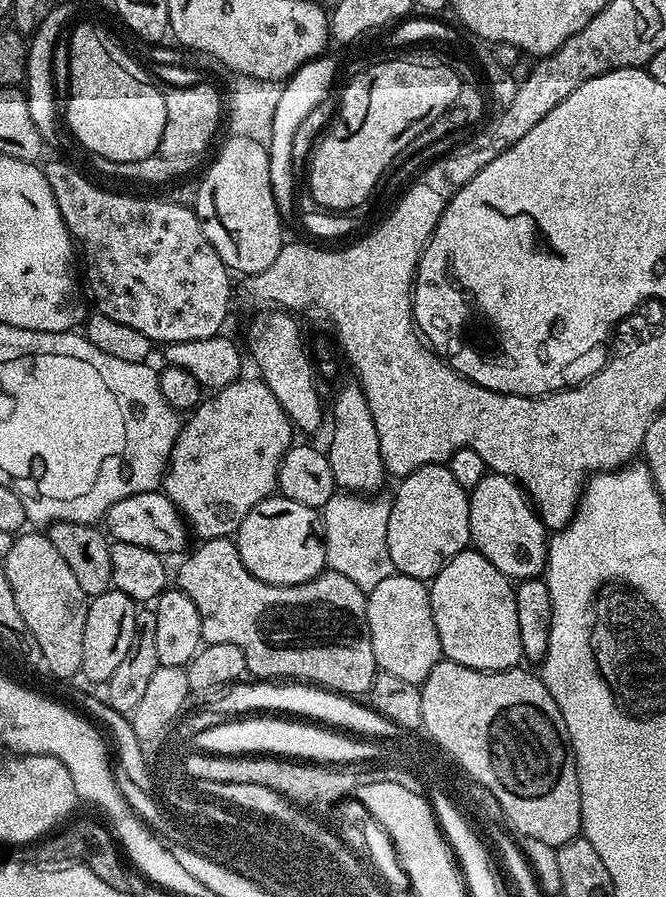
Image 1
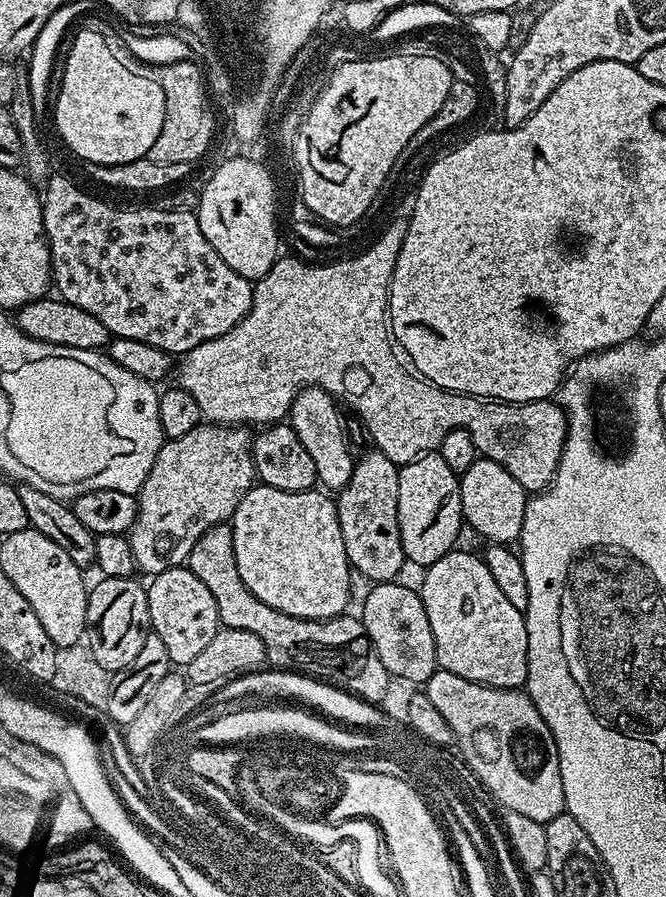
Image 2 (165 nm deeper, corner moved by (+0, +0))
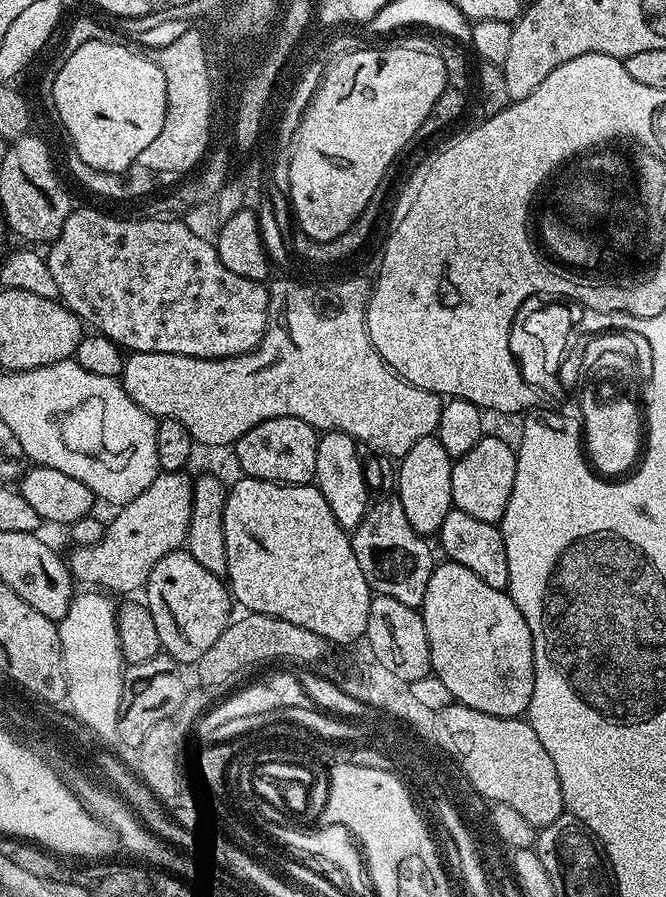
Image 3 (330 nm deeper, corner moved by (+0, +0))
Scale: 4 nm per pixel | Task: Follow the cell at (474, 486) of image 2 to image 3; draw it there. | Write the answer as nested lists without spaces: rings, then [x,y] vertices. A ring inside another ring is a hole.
[[[485,434],[478,446],[470,450],[470,454],[459,457],[453,463],[450,490],[454,507],[478,518],[478,522],[499,525],[514,490],[516,453],[517,449],[513,445],[511,448],[506,441],[499,440],[492,434]]]

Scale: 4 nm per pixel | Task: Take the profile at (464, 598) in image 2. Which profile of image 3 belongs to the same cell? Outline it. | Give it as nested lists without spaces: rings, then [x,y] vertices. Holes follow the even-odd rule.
[[[443,563],[433,567],[422,605],[432,672],[455,703],[482,710],[482,714],[523,717],[534,694],[536,659],[522,610],[514,606],[505,589],[486,586],[474,570]]]

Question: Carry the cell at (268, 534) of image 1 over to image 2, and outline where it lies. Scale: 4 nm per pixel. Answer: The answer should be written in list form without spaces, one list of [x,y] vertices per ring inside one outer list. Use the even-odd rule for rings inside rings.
[[[257,483],[238,502],[230,523],[234,534],[234,562],[238,562],[238,574],[242,574],[242,582],[246,582],[246,590],[254,598],[299,620],[329,620],[349,611],[354,569],[346,558],[346,542],[342,542],[335,499],[327,491],[287,492]]]

